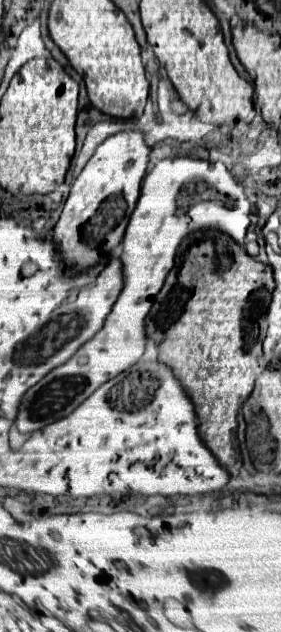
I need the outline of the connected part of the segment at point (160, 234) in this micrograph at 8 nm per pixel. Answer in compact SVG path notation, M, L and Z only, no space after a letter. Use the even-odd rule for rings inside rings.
M172 157L158 161L156 167L144 179L138 205L130 217L122 241L124 251L120 259L124 265L124 289L114 309L106 317L102 331L98 331L88 343L84 343L74 353L74 359L52 369L38 385L34 385L24 395L16 417L18 431L28 435L62 417L68 417L102 383L132 367L142 357L146 347L144 319L152 307L152 297L158 295L166 275L174 267L174 253L180 241L192 229L198 227L218 227L230 237L242 239L252 223L250 211L252 203L244 195L244 187L222 163L210 165L208 161L190 157ZM182 187L186 191L190 189L190 207L182 207L178 201ZM240 197L242 197L242 215L238 211Z

